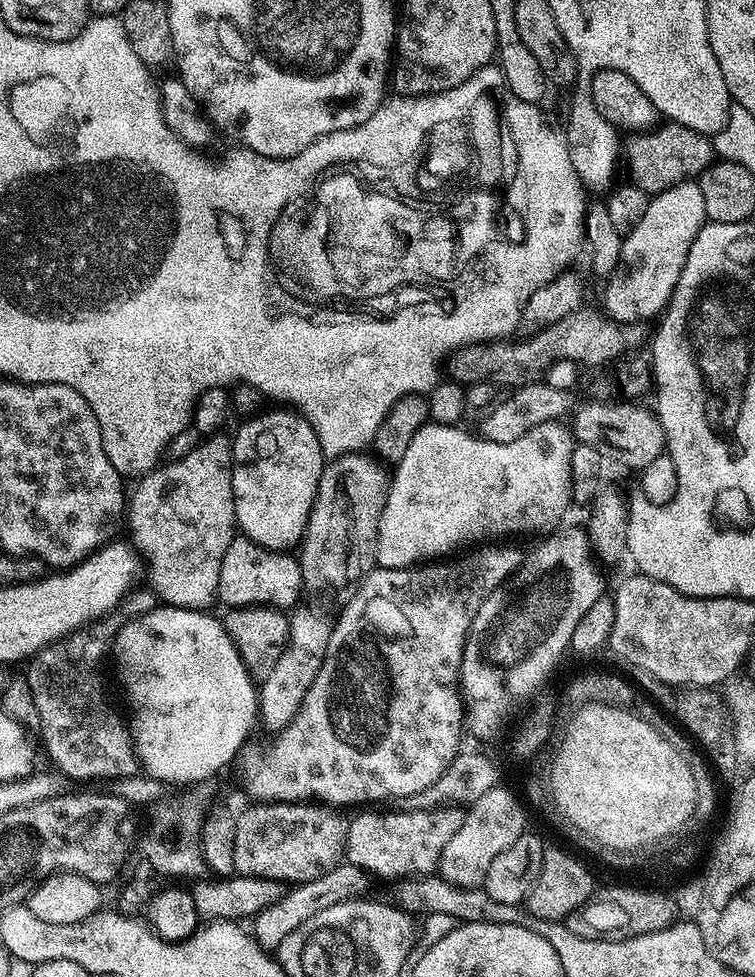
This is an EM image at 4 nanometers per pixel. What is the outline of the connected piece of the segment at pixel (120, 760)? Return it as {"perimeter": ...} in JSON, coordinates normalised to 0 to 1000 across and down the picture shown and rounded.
{"perimeter":[[[102,645],[94,650],[60,659],[46,671],[36,677],[34,695],[40,710],[45,710],[45,723],[50,723],[53,740],[50,748],[58,752],[58,766],[64,774],[101,798],[140,798],[150,800],[162,794],[177,794],[183,790],[180,767],[175,765],[171,742],[148,726],[138,709],[138,696],[132,693],[132,655],[119,645]]]}

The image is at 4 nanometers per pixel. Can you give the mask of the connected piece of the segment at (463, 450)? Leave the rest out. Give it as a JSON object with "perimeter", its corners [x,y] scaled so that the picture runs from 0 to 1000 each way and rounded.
{"perimeter":[[[723,430],[697,440],[691,448],[681,448],[681,452],[649,452],[630,444],[624,446],[612,439],[597,434],[560,434],[523,476],[525,483],[522,479],[514,496],[511,518],[501,534],[498,575],[502,580],[555,579],[662,551],[657,549],[683,549],[687,545],[726,547],[746,530],[747,523],[755,520],[755,469],[760,443],[751,433]]]}

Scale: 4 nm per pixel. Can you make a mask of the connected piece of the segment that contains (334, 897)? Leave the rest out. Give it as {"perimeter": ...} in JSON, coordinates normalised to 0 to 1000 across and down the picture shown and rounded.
{"perimeter":[[[452,882],[448,887],[433,892],[425,899],[391,906],[368,923],[350,929],[335,941],[336,951],[334,951],[334,956],[351,971],[363,972],[379,960],[380,956],[404,946],[416,936],[425,934],[436,927],[478,918],[487,907],[487,900],[490,900],[489,894],[482,888]]]}

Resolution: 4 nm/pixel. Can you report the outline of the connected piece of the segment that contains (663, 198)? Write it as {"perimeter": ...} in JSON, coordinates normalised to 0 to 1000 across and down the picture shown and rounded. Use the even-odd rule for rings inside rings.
{"perimeter":[[[897,190],[885,192],[881,197],[868,198],[860,204],[856,219],[850,219],[850,227],[845,227],[845,231],[837,233],[834,244],[828,245],[819,272],[811,281],[804,284],[805,296],[800,299],[797,313],[805,322],[823,330],[858,330],[862,323],[873,324],[890,306],[890,299],[895,296],[917,245],[926,240],[934,228],[930,194],[926,190]]]}

